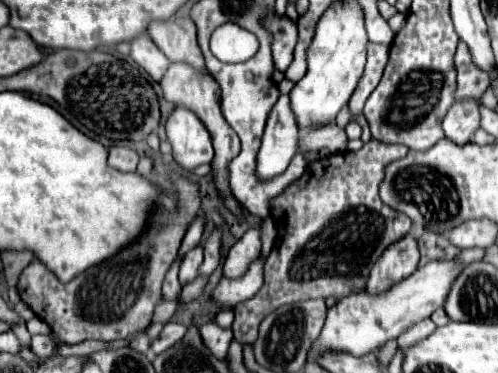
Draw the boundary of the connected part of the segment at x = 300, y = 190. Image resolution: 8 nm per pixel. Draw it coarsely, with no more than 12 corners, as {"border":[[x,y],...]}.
{"border":[[402,144],[310,162],[270,204],[264,286],[234,308],[360,290],[410,218],[378,196]]}

